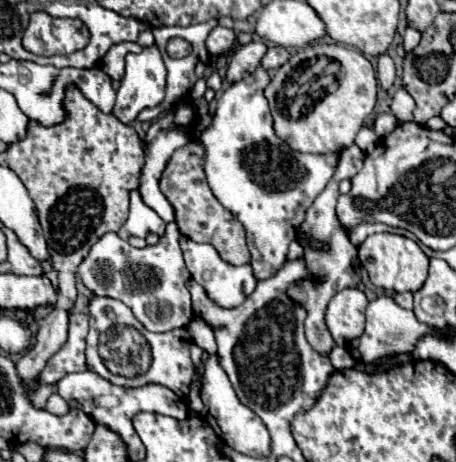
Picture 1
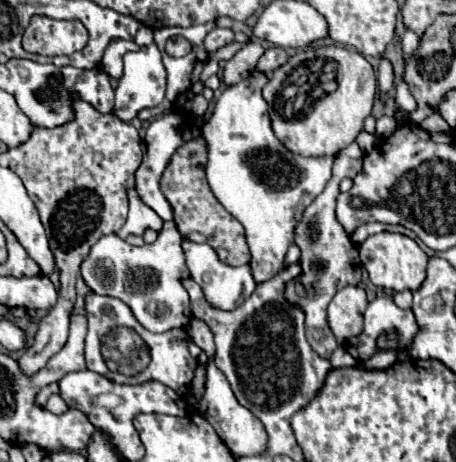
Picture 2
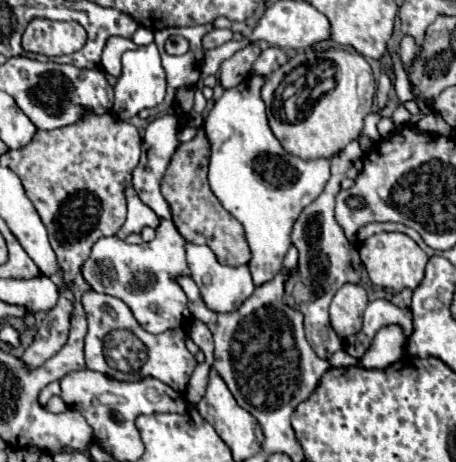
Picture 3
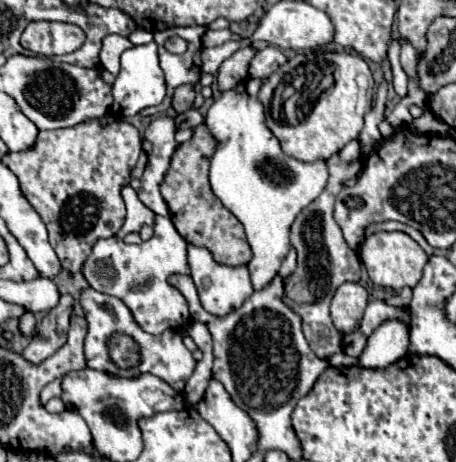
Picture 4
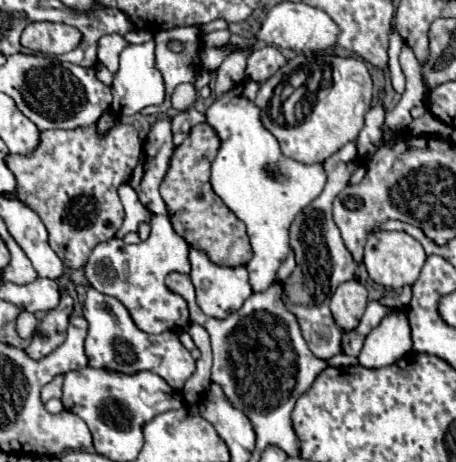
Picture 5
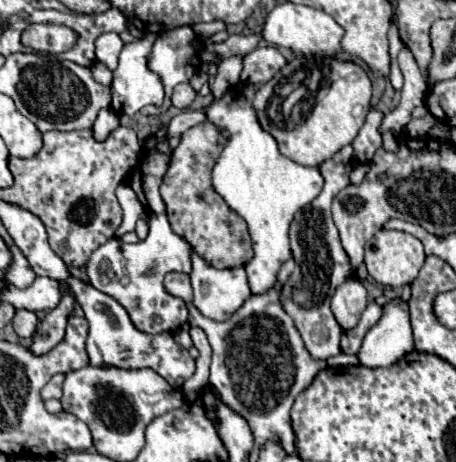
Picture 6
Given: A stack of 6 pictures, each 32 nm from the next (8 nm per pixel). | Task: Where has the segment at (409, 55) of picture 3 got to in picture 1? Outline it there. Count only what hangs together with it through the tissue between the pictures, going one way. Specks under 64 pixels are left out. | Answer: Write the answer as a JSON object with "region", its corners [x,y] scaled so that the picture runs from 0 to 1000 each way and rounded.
{"region":[[[895,61],[890,74],[886,74],[886,82],[882,82],[886,108],[890,108],[890,113],[904,113],[904,108],[917,100],[917,91],[921,91],[921,69],[908,65],[908,61]]]}

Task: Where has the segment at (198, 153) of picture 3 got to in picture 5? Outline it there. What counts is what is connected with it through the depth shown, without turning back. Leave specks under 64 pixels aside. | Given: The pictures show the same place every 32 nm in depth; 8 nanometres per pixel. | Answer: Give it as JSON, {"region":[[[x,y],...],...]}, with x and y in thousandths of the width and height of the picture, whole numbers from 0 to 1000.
{"region":[[[447,264],[425,273],[404,307],[382,325],[373,364],[351,398],[351,420],[368,446],[368,472],[386,506],[421,537],[447,545],[474,576],[535,576],[553,558],[548,519],[535,481],[469,420],[461,403],[461,355],[482,325],[474,281]]]}

